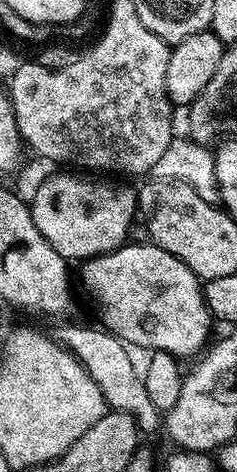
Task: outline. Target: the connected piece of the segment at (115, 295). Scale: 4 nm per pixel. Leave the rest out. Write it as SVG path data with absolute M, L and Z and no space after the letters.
M128 242L122 248L106 252L104 256L93 256L89 260L82 261L81 268L84 290L99 303L99 316L103 319L100 320L102 327L118 336L124 344L128 346L136 344L139 348L165 351L173 357L183 358L202 353L205 345L212 339L213 317L203 297L203 284L199 277L193 274L193 270L189 270L189 266L181 262L181 258L173 258L169 250L161 250L150 242L144 244Z

